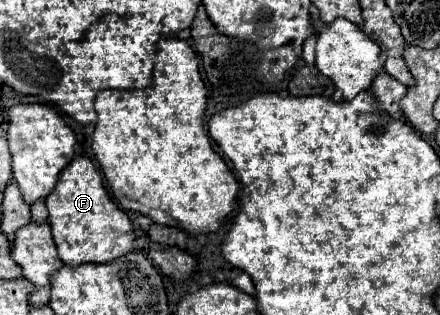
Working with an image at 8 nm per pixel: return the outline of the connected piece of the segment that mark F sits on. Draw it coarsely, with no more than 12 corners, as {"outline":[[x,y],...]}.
{"outline":[[88,156],[46,198],[64,264],[134,250],[128,214]]}

